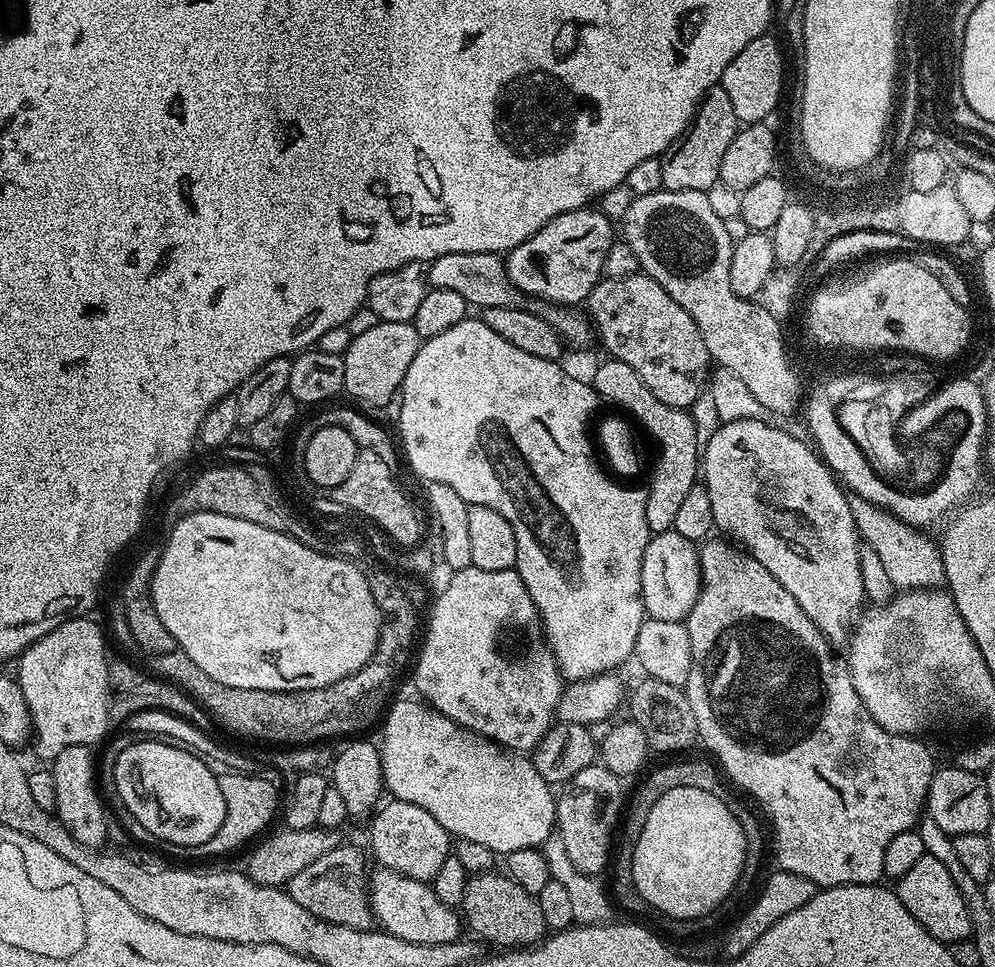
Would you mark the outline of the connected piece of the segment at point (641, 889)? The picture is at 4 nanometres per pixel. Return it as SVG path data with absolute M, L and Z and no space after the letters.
M675 788L658 802L654 802L654 810L650 810L650 818L646 818L646 826L642 826L642 834L634 846L631 858L634 886L638 895L646 900L652 910L660 911L661 917L673 916L676 919L698 919L711 917L711 912L733 891L737 891L740 872L744 862L744 831L730 814L730 810L714 794L697 788Z

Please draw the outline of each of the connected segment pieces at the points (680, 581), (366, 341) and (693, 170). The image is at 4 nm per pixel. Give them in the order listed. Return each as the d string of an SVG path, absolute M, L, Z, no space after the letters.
M658 532L649 539L646 554L642 554L642 598L644 611L651 619L662 622L687 621L690 610L700 593L700 553L691 540L677 532Z
M382 320L363 334L353 336L343 355L344 392L352 395L357 405L369 404L374 410L381 410L394 392L400 390L406 370L410 370L410 362L414 362L414 354L418 354L421 343L418 330L414 330L410 322Z
M720 84L710 86L696 105L696 111L693 112L690 123L684 128L684 133L664 151L660 161L664 188L669 192L698 190L711 193L712 187L720 184L722 157L725 156L730 142L734 142L741 127L726 90L722 90Z

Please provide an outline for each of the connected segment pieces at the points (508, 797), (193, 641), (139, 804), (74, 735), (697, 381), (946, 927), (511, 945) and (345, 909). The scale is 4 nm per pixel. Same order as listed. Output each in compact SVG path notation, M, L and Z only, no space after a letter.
M416 700L398 701L389 712L387 709L383 721L384 737L378 740L378 747L387 795L394 800L422 806L426 814L438 818L449 837L478 842L495 854L543 846L557 827L557 797L553 785L546 783L542 774L538 774L531 759L527 755L501 748L477 732L455 724L427 703Z
M189 512L171 525L172 533L164 544L164 553L156 560L150 585L152 608L158 614L162 626L176 639L176 647L189 655L199 669L206 671L217 682L225 686L242 687L247 690L270 690L271 692L297 692L330 686L350 674L354 674L376 653L376 643L380 637L382 617L370 594L368 577L359 572L351 559L327 556L298 542L293 536L276 533L266 526L246 522L242 518L230 518L226 514L213 512Z
M140 741L134 746L127 746L122 754L119 754L113 776L122 802L150 832L153 841L165 840L168 844L177 844L184 850L190 850L194 846L210 842L210 838L218 834L222 818L226 818L226 802L222 798L217 773L212 773L208 768L212 769L207 763L186 753L185 750L163 745L162 742Z
M92 618L64 621L62 626L50 630L50 634L33 642L18 657L20 669L14 676L26 698L36 752L44 762L56 760L66 746L96 746L100 739L99 744L109 735L110 656L104 653L103 630L88 619Z
M643 274L613 280L602 278L588 295L586 312L594 325L595 335L596 332L600 335L600 340L608 351L605 353L611 359L626 362L626 366L630 366L630 370L634 370L634 374L638 374L642 382L650 386L651 392L659 400L666 402L666 406L691 409L698 394L706 388L704 379L708 376L708 364L710 365L706 342L702 342L702 334L694 318L690 318L690 314L686 314L686 310L682 310L682 306L678 306L678 302L674 302L674 298L670 298L670 294L666 294L666 290L662 290L662 286L654 282L654 278Z
M924 855L898 881L894 891L896 897L914 914L920 925L932 935L935 940L943 940L951 946L958 940L967 940L972 934L970 914L966 910L966 902L962 902L962 894L958 894L958 886L954 886L954 878L950 878L950 870L937 858Z
M481 870L471 877L466 886L462 905L462 920L473 928L475 935L489 945L501 944L504 950L515 950L535 946L545 939L549 931L546 918L542 918L542 906L518 882L514 882L503 871Z
M342 842L337 848L330 850L330 854L322 854L322 858L310 863L310 866L303 867L294 878L290 878L286 891L290 894L290 898L294 898L294 902L298 902L298 906L302 906L302 910L310 910L310 914L314 914L328 924L350 926L354 930L371 932L374 928L374 917L366 899L365 880L363 854L354 845Z

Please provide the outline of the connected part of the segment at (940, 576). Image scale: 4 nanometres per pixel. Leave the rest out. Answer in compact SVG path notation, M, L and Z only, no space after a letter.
M849 495L850 514L854 514L856 529L860 531L860 539L874 554L878 554L878 562L890 578L893 589L911 590L913 588L940 588L944 584L944 563L940 557L940 545L935 539L932 540L927 531L912 528L903 524L897 516L891 516L884 508L879 508L874 502L866 502L866 498Z

